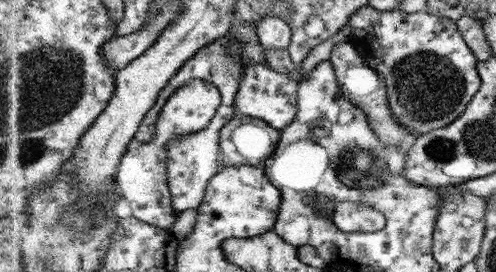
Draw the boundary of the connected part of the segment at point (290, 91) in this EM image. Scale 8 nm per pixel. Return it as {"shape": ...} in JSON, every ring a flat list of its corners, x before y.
{"shape":[[268,64,247,65,241,82,241,91,237,98,239,116,251,116,268,122,275,129,287,127,296,116,298,101,298,80,289,73,277,73]]}

